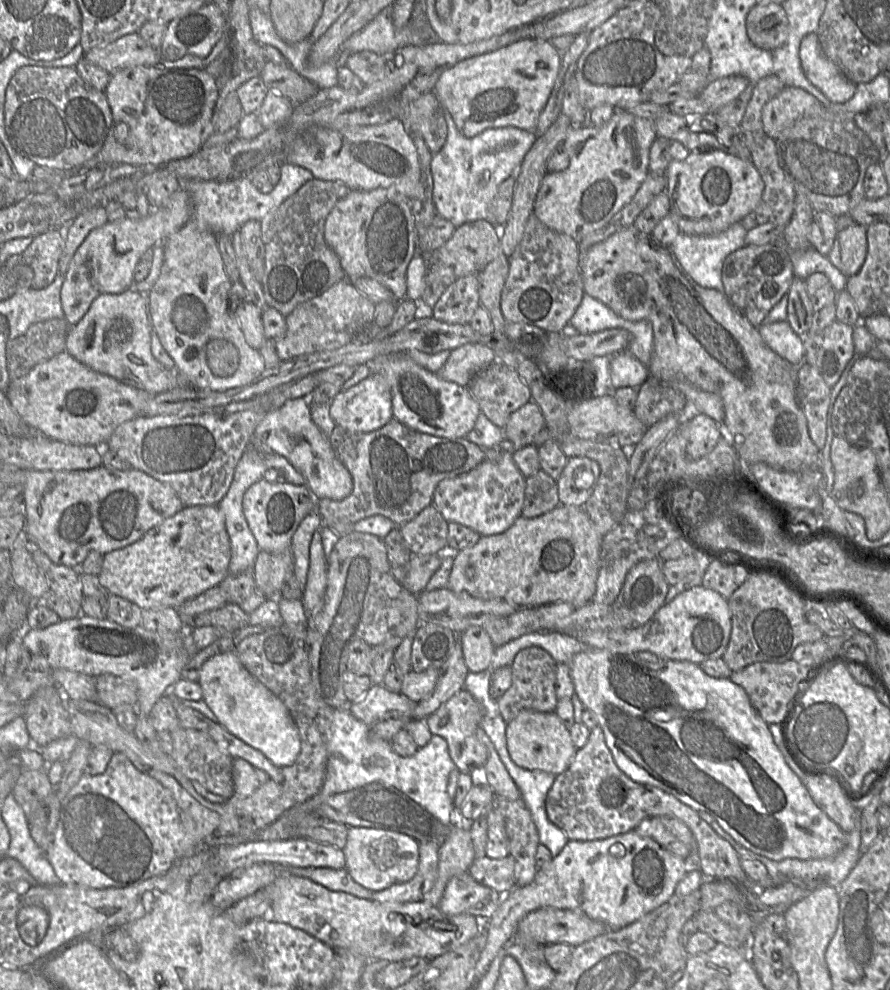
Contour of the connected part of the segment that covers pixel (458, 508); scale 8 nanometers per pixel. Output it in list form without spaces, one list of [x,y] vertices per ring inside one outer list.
[[[501,447],[501,457],[496,462],[484,460],[472,470],[438,483],[433,493],[432,504],[447,522],[467,526],[481,536],[500,534],[506,531],[520,516],[525,497],[526,478],[513,460],[513,450]]]

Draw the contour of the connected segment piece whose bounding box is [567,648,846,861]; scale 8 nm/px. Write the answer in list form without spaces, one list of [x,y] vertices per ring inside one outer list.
[[[586,648],[575,654],[567,665],[575,687],[575,694],[581,700],[584,708],[595,714],[615,763],[633,781],[655,786],[674,796],[693,810],[710,814],[736,842],[770,860],[781,861],[787,858],[824,859],[835,856],[844,847],[846,833],[814,803],[805,785],[785,763],[782,754],[774,743],[768,724],[753,708],[744,689],[734,684],[730,678],[710,677],[700,668],[699,664],[689,661],[664,660],[661,661],[658,668],[650,668],[637,660],[635,654],[595,648]]]

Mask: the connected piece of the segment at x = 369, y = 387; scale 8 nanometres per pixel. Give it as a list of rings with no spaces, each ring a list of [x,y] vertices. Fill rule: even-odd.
[[[371,373],[347,390],[341,390],[330,402],[330,416],[336,425],[352,432],[368,433],[377,430],[392,418],[391,392],[386,378]]]

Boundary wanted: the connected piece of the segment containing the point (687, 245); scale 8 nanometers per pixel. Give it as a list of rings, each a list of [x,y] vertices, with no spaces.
[[[741,222],[732,224],[725,231],[716,235],[693,236],[679,232],[670,248],[684,270],[697,284],[724,293],[724,285],[722,282],[724,260],[730,253],[746,245],[746,234],[747,231],[742,226]]]

